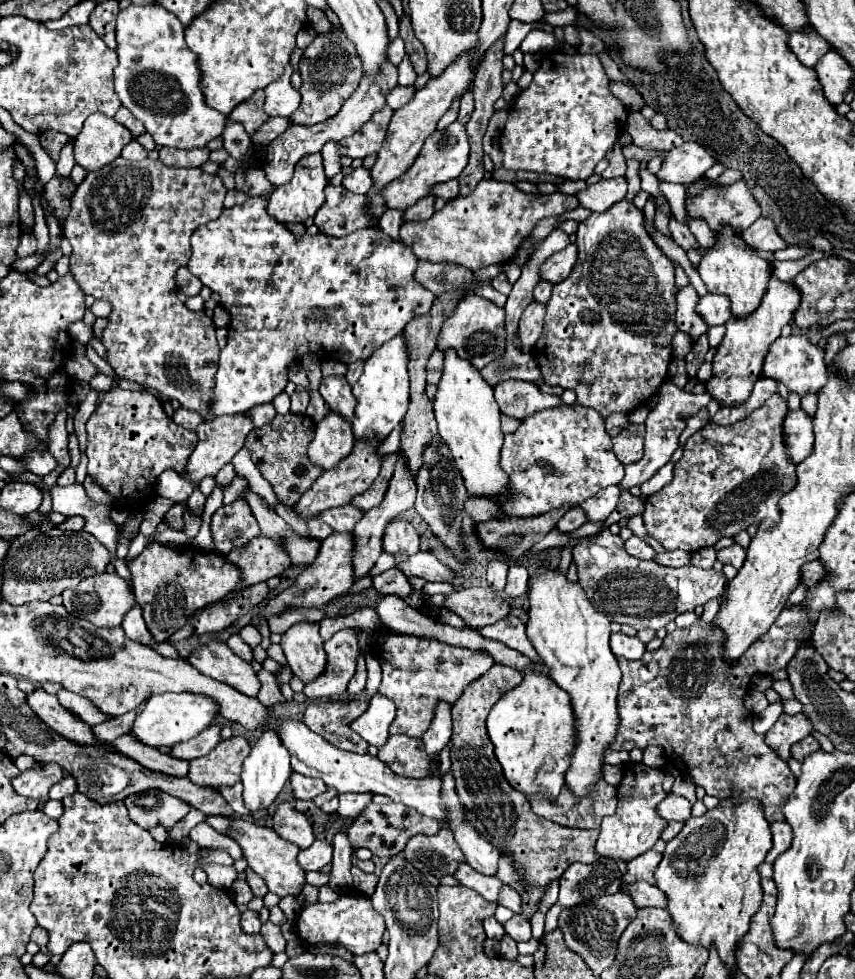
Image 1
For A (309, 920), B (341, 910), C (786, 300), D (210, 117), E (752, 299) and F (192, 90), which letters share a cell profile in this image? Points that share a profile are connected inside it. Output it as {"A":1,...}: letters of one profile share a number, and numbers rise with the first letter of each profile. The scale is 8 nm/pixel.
{"A":1,"B":1,"C":2,"D":3,"E":4,"F":3}

